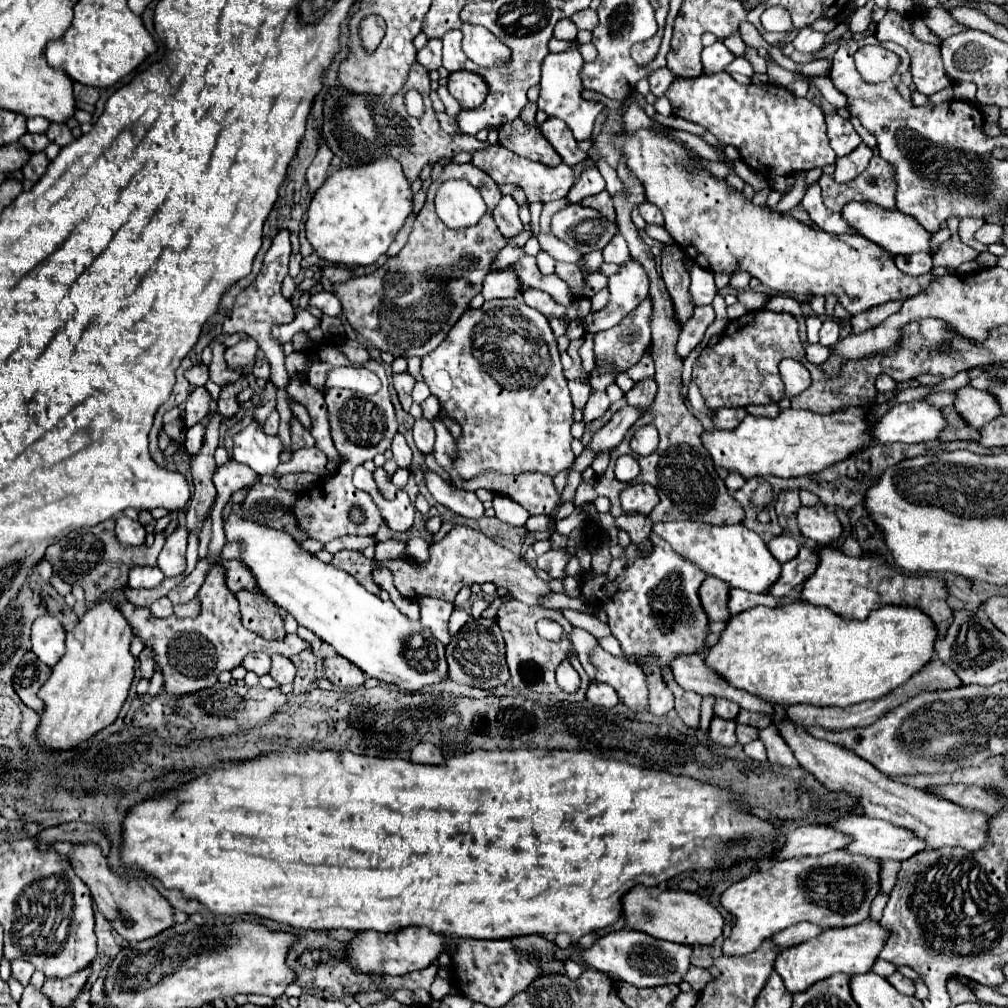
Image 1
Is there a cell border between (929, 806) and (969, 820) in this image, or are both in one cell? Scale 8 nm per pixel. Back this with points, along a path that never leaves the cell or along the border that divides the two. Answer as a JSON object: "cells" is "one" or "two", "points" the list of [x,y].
{"cells":"one","points":[[942,812]]}

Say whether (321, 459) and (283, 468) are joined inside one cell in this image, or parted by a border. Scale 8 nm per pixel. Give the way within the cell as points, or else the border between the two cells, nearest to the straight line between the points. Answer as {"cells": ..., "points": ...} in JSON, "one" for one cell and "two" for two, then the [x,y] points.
{"cells":"one","points":[[295,468]]}

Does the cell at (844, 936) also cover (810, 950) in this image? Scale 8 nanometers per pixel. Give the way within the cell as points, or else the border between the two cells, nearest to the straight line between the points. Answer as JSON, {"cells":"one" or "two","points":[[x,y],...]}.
{"cells":"one","points":[[828,953]]}

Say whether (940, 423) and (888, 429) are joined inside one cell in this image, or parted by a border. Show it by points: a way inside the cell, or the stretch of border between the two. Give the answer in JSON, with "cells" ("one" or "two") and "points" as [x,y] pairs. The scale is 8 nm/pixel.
{"cells":"one","points":[[904,420]]}

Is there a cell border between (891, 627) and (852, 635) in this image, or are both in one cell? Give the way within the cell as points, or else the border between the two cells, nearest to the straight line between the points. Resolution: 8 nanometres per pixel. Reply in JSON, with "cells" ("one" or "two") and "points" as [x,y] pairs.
{"cells":"one","points":[[888,632],[876,635]]}

